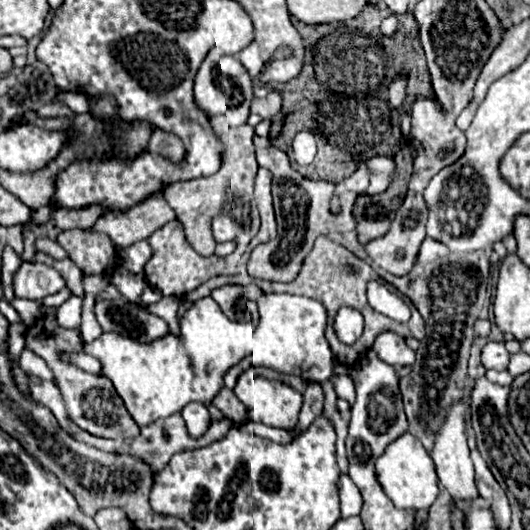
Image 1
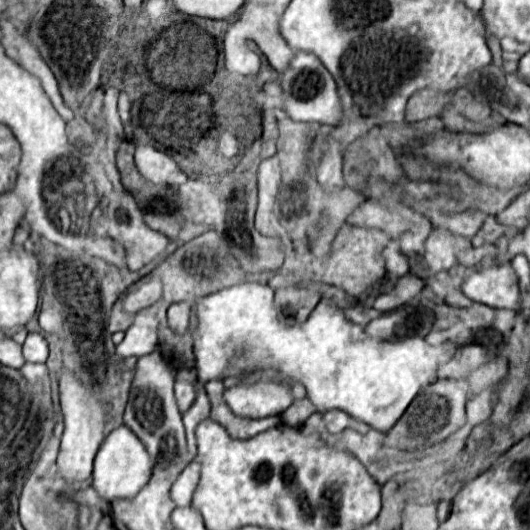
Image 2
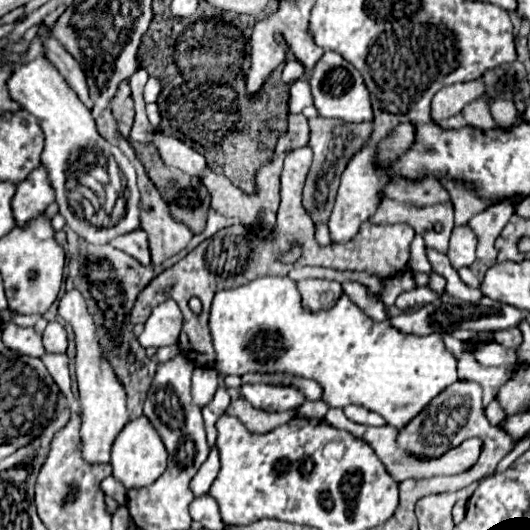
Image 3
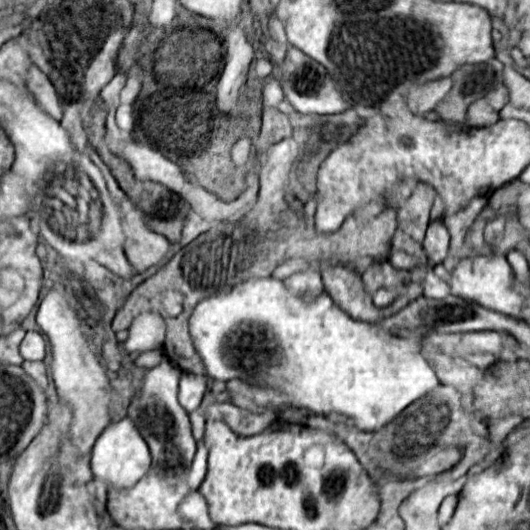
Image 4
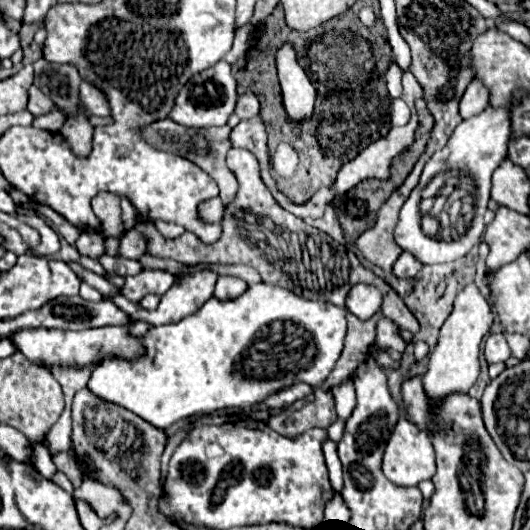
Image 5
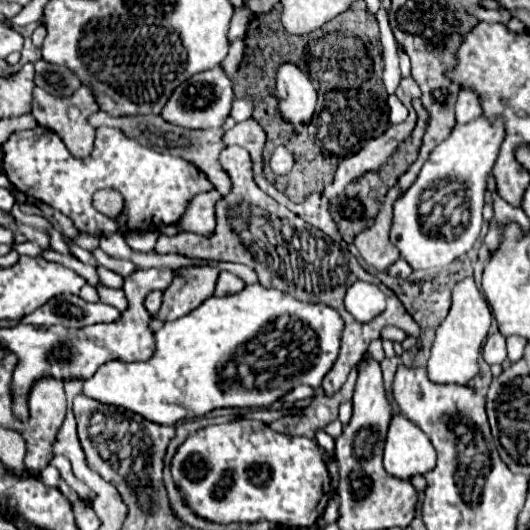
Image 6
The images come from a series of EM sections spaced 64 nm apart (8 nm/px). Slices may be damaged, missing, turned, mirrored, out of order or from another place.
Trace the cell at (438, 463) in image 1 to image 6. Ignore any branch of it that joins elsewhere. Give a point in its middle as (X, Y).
(453, 357)

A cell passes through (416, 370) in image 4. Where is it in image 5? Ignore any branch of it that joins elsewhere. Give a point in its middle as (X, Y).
(235, 353)

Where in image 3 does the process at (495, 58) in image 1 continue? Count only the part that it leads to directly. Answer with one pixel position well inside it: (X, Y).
(65, 64)

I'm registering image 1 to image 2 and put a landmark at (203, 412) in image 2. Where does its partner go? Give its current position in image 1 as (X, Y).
(326, 419)

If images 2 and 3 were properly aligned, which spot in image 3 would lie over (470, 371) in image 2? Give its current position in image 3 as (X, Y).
(490, 370)

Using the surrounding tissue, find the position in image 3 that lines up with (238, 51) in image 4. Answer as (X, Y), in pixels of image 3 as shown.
(265, 50)

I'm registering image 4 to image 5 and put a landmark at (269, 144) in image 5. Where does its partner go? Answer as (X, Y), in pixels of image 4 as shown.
(259, 137)

